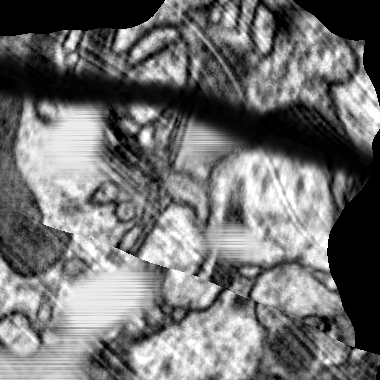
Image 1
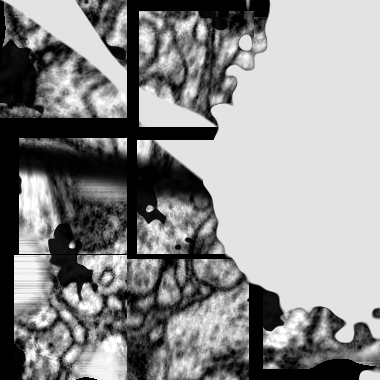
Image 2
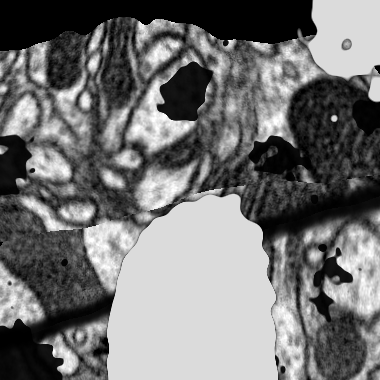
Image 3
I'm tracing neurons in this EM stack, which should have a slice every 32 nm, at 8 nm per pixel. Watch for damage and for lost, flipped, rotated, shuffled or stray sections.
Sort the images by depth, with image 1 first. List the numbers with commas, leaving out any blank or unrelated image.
1, 2, 3

